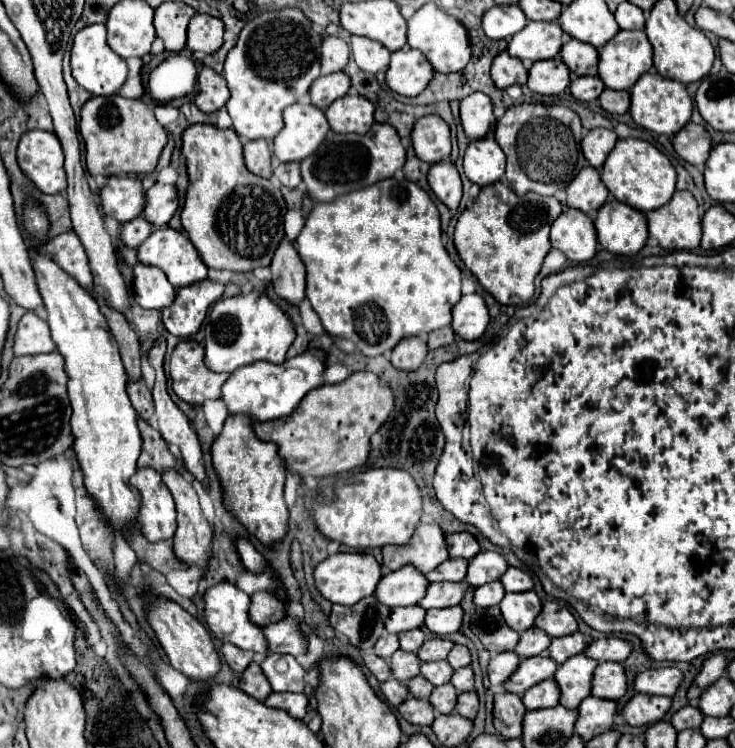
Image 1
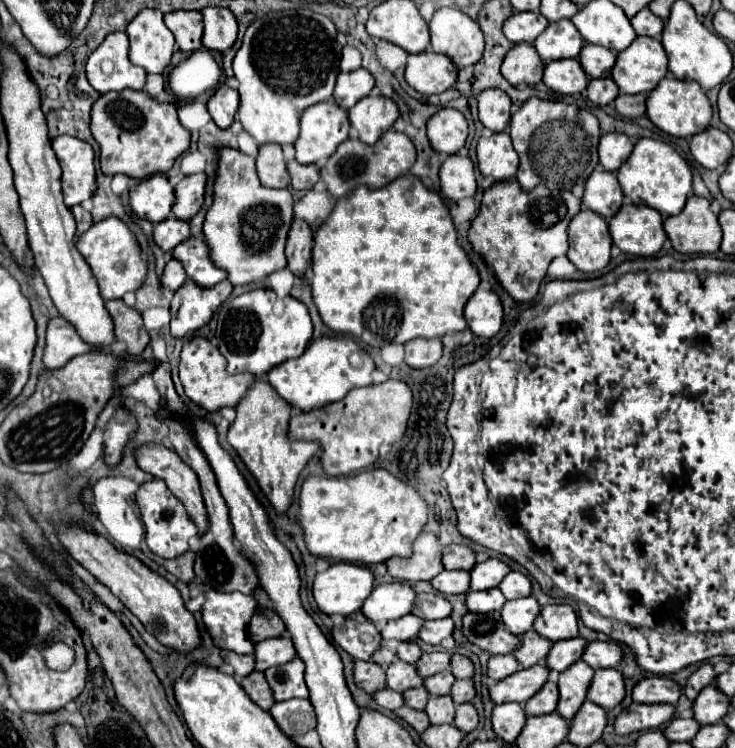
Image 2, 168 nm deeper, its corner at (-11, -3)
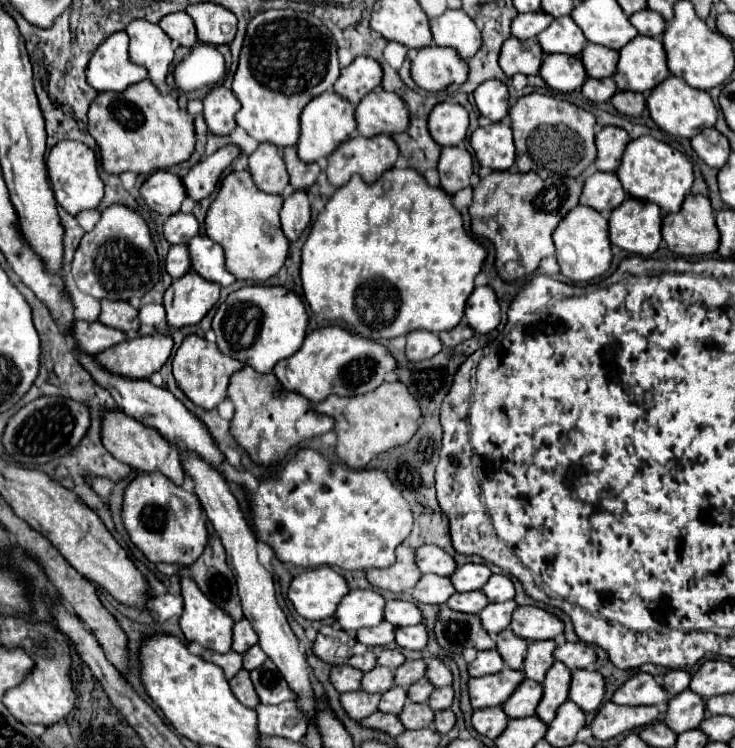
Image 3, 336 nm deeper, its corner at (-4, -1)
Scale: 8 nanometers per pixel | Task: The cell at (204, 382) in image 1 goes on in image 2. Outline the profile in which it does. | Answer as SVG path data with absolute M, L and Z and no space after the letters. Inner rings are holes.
M196 336L192 340L188 340L182 348L182 358L180 358L180 380L184 386L186 396L198 404L200 408L204 408L206 412L216 412L224 406L236 406L240 402L240 398L244 398L244 392L250 390L250 386L254 384L254 376L244 372L244 374L228 374L226 372L226 360L224 356L218 352L216 346L212 346L206 338Z

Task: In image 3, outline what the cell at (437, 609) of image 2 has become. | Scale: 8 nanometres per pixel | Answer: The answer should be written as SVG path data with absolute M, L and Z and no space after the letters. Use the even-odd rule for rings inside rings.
M389 600L385 604L383 620L393 624L395 628L399 628L399 626L413 626L413 624L421 622L421 612L419 612L419 608L413 602Z

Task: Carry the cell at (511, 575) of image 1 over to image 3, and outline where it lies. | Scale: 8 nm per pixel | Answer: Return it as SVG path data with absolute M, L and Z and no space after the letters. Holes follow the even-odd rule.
M491 574L491 578L483 586L483 594L487 596L489 602L507 602L507 600L513 600L515 588L513 588L513 582L509 576Z

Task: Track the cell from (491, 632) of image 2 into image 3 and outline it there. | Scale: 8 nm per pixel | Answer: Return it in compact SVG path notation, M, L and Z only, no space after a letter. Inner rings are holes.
M441 606L433 634L437 644L449 652L463 652L465 648L475 648L475 650L491 650L495 648L495 640L483 630L481 620L477 614L463 614L449 610L447 606Z

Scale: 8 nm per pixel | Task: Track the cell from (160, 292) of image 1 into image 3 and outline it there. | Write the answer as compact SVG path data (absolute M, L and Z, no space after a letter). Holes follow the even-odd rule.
M187 244L171 246L171 250L169 250L169 254L167 254L165 268L167 268L167 272L171 274L171 278L181 278L183 274L187 274L189 268L191 268L189 246L187 246Z

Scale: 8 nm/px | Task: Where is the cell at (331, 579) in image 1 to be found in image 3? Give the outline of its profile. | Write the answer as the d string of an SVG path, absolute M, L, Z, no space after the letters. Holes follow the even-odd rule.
M329 566L305 570L289 584L287 598L299 616L323 620L335 614L337 604L349 592L345 580Z

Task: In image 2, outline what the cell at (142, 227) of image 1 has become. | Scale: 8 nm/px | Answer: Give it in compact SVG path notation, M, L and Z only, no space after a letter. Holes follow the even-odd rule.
M168 216L166 220L162 220L160 224L154 224L154 242L156 246L160 246L162 250L172 250L174 246L178 246L182 240L186 240L190 236L188 230L188 222L176 220L174 216Z

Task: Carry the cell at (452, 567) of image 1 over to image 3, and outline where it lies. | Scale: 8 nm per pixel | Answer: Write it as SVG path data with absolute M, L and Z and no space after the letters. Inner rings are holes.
M425 574L419 578L419 582L413 588L413 600L421 604L445 604L449 596L455 592L453 584L445 576L437 574Z

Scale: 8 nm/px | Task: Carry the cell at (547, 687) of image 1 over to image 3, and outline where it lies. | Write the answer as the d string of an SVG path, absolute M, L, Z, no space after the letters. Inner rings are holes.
M525 678L517 686L517 690L505 700L505 704L501 708L505 710L505 714L509 718L527 718L527 716L535 714L535 708L539 704L541 696L543 696L541 684Z

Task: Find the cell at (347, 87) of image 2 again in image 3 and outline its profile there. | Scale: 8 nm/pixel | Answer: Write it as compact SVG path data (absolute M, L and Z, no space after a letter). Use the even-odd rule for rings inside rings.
M359 56L351 66L341 70L341 76L335 84L335 92L357 106L361 98L367 96L367 92L373 92L377 86L381 86L381 74L383 68L377 60Z

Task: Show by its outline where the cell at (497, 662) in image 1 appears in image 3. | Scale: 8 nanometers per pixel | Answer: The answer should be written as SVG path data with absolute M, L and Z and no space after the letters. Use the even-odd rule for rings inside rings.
M497 650L479 652L477 658L469 664L469 676L489 676L503 670L503 660Z

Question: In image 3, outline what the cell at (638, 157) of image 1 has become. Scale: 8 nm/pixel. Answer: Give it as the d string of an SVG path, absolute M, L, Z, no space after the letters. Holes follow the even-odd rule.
M641 136L627 144L617 176L621 184L625 178L623 188L629 196L655 202L665 214L669 214L679 212L685 196L693 186L693 164L679 150L669 148L667 144L655 140L653 136Z

